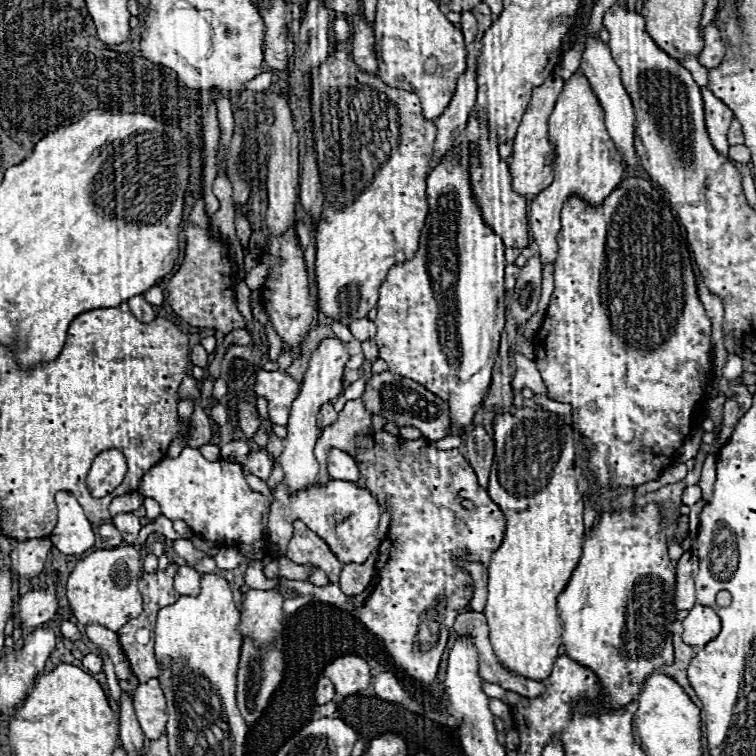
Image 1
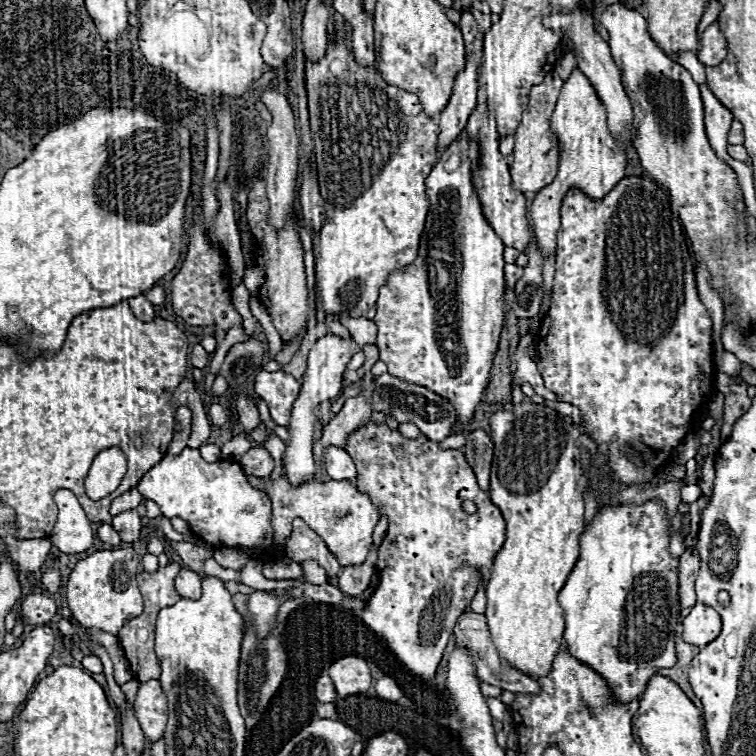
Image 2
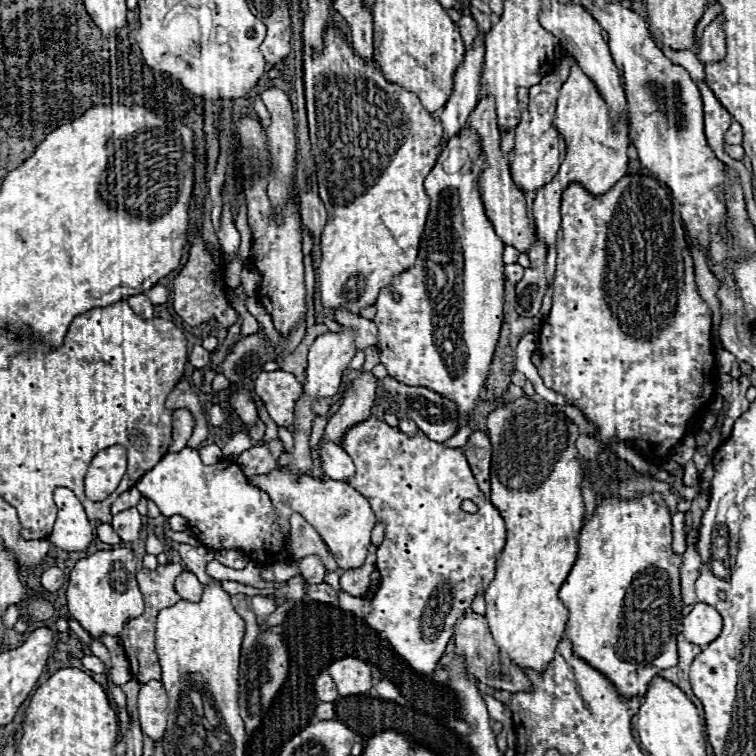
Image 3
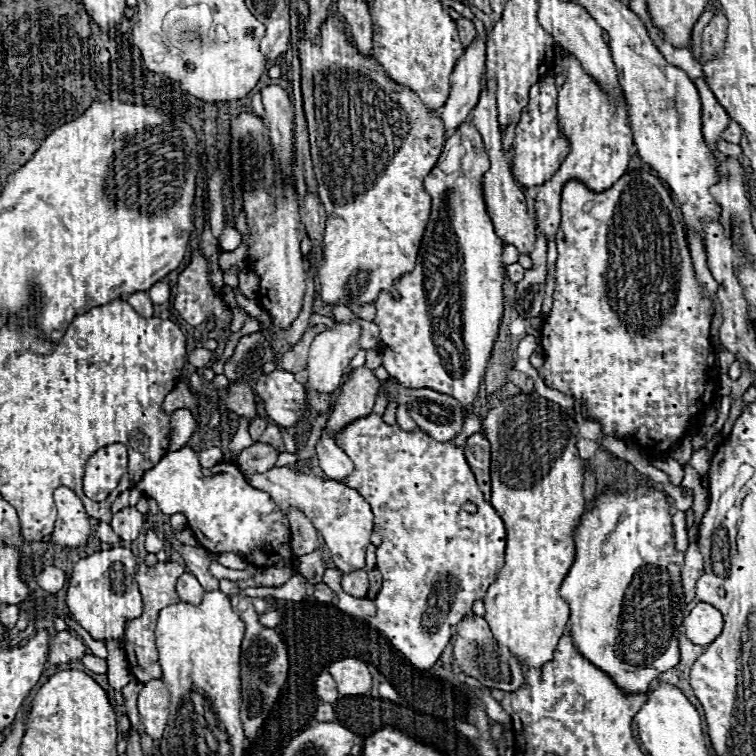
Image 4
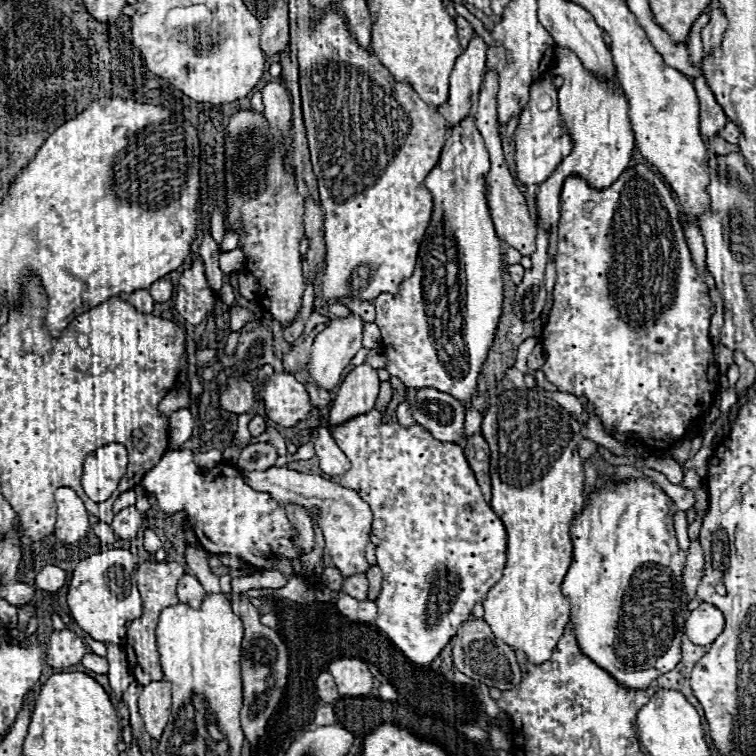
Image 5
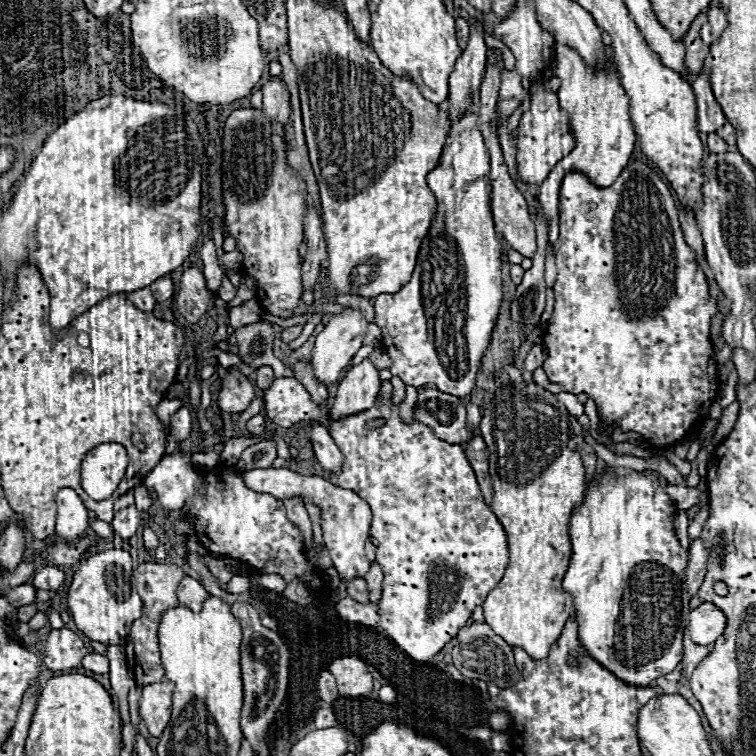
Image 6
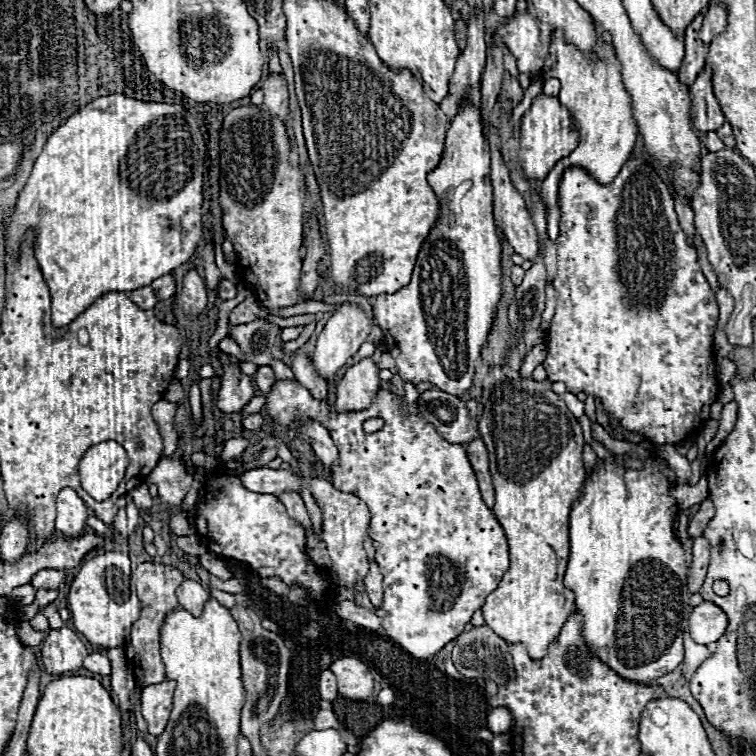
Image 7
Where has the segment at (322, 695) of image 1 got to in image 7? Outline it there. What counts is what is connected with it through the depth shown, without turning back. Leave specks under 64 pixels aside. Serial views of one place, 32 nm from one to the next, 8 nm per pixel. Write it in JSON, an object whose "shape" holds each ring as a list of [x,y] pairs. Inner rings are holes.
{"shape":[[[324,670],[324,672],[320,674],[318,690],[320,690],[320,696],[322,696],[324,700],[328,700],[328,702],[336,700],[336,696],[338,696],[338,692],[336,692],[336,678],[334,678],[334,674],[332,674],[330,670]]]}

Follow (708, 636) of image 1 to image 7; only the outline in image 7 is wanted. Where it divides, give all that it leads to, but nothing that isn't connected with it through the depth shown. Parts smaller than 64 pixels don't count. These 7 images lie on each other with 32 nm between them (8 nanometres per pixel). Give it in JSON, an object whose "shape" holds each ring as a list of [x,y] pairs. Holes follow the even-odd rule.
{"shape":[[[702,602],[690,614],[690,636],[698,644],[716,642],[728,626],[726,614],[712,602]]]}

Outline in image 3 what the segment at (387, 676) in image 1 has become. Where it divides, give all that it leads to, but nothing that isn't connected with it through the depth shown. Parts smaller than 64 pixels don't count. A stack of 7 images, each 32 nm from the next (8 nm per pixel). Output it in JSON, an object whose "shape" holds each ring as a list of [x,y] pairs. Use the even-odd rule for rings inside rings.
{"shape":[[[388,678],[380,680],[378,686],[376,686],[376,690],[378,690],[378,694],[380,694],[384,700],[396,700],[396,698],[400,696],[400,690],[398,690],[398,688],[394,686],[394,682],[388,680]]]}

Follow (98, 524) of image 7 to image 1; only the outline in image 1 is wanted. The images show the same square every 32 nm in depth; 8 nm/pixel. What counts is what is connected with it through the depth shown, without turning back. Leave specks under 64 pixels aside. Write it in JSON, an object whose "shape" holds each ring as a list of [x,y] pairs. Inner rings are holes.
{"shape":[[[102,524],[100,526],[100,538],[108,544],[108,546],[120,546],[122,544],[122,536],[120,536],[120,532],[112,526],[112,524]]]}

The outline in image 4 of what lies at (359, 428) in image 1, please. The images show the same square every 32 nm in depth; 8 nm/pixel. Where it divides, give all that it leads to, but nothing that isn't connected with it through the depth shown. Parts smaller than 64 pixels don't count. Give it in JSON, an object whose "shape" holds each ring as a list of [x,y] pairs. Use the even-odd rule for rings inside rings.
{"shape":[[[366,366],[354,370],[354,374],[342,386],[340,396],[336,400],[336,408],[328,418],[328,436],[336,438],[338,432],[344,430],[348,424],[360,420],[362,416],[368,416],[376,402],[378,388],[380,380],[374,376],[372,370],[368,370]]]}

